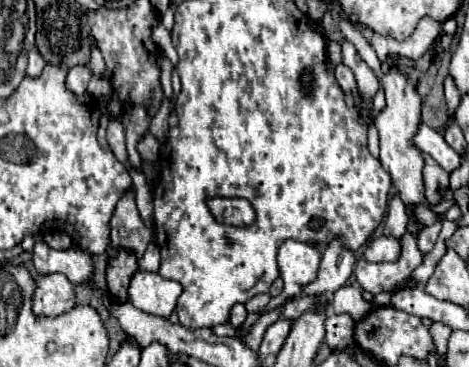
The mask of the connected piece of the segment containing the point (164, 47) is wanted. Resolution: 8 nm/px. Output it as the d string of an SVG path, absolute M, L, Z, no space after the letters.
M158 21L156 25L152 25L152 41L160 47L160 51L176 65L176 61L178 61L178 55L176 55L176 49L174 49L174 45L172 45L172 39L170 39L170 33L168 33L168 29Z

